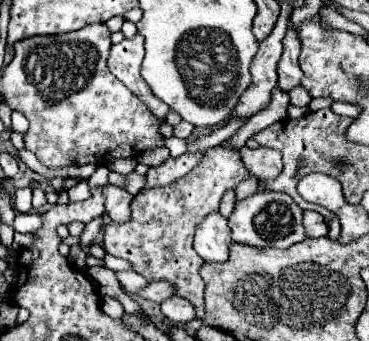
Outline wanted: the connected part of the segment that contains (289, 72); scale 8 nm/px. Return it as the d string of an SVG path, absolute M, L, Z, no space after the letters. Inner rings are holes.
M290 23L288 35L284 39L284 53L278 65L278 87L282 91L292 91L294 87L300 87L302 81L302 69L298 63L298 55L300 55L300 39Z

